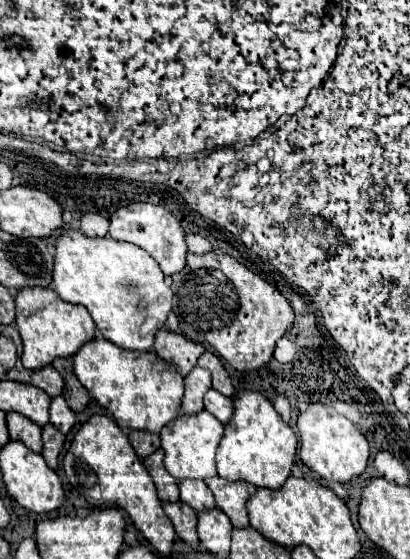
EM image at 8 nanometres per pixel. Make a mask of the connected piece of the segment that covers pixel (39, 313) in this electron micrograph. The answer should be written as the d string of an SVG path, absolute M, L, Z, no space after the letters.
M23 288L17 298L17 330L23 340L23 356L21 362L27 370L39 370L49 366L55 358L71 358L79 352L79 348L91 340L95 340L97 328L83 306L67 304L59 298L59 294L51 288Z

